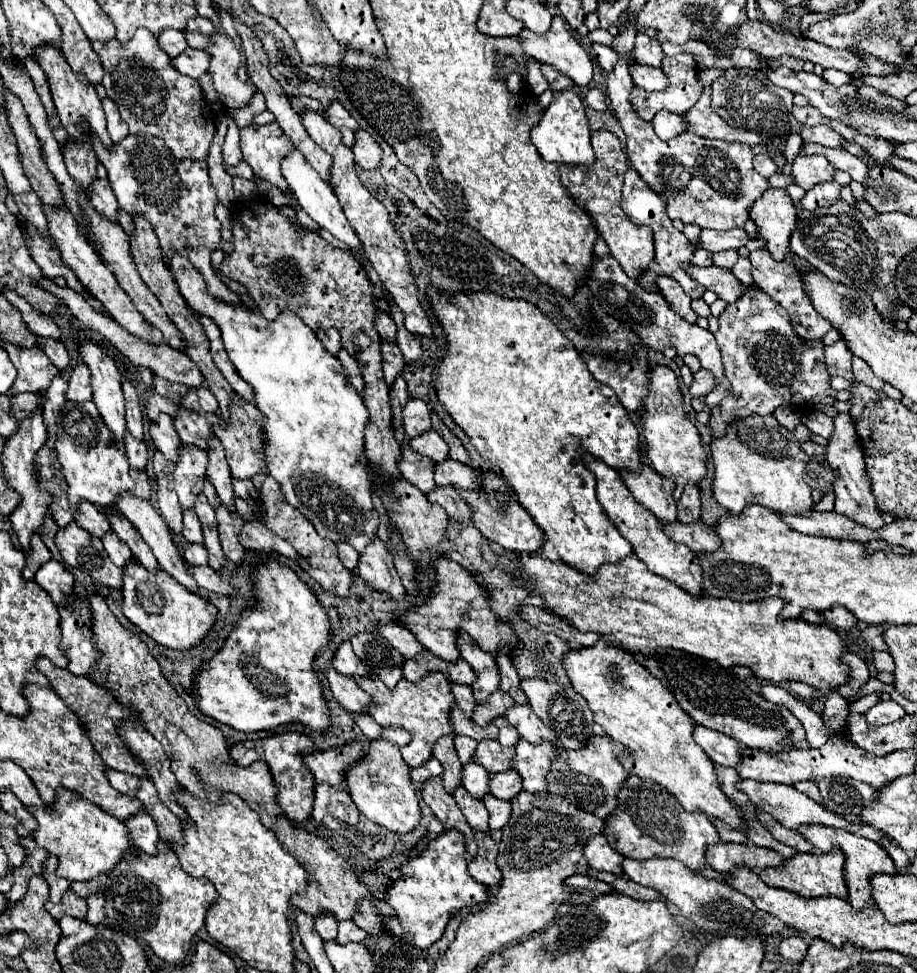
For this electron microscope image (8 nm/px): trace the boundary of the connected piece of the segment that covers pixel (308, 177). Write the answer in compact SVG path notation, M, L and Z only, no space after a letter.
M294 150L292 154L288 154L288 156L284 158L284 162L282 162L282 174L284 174L288 186L292 188L292 192L294 192L294 196L296 196L300 208L302 208L320 228L326 228L334 238L342 240L348 248L358 250L360 254L364 254L362 242L356 238L356 232L354 232L352 226L348 224L348 220L346 220L346 216L344 216L344 212L342 212L342 206L340 206L340 202L338 202L334 190L332 190L322 178L318 178L316 170L314 170L312 166L308 166L306 158L304 158L298 150Z

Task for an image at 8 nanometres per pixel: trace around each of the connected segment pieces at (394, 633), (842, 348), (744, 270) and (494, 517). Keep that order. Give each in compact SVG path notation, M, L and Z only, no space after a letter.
M380 624L378 632L396 648L400 650L400 654L404 654L406 658L414 658L416 654L424 652L424 646L420 646L420 642L416 642L416 636L402 624Z
M838 340L832 346L824 348L826 352L826 366L830 376L844 376L846 380L854 380L852 372L852 352L848 350L848 344Z
M739 257L738 262L732 268L734 275L746 284L753 284L754 280L751 275L751 263L748 257Z
M494 476L494 478L484 478L484 484L482 484L482 492L476 494L476 492L468 492L468 490L460 490L460 496L472 506L474 510L474 526L490 540L490 542L496 542L500 544L502 548L506 550L512 550L512 552L538 552L542 550L544 546L544 532L536 526L536 522L530 518L530 514L518 504L518 500L506 492L506 490L512 490L506 480L502 476Z

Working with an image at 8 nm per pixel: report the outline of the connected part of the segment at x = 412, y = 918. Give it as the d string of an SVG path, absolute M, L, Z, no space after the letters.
M446 830L414 860L400 868L402 876L386 892L386 902L394 908L394 928L390 934L404 938L410 946L430 948L438 942L454 914L460 908L484 906L488 888L468 874L468 852L464 836L458 830Z

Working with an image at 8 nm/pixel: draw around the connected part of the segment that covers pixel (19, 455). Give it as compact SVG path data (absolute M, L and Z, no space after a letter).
M36 410L30 418L22 420L16 434L8 438L8 444L4 448L4 458L2 458L8 484L12 484L12 488L22 496L20 506L10 514L10 522L14 526L14 532L18 534L18 540L20 540L20 546L24 552L30 550L30 538L32 538L32 534L36 534L42 528L48 506L52 504L52 494L40 486L40 470L36 464L36 452L42 448L46 438L48 438L48 434L46 434L46 426L42 422L42 412Z

